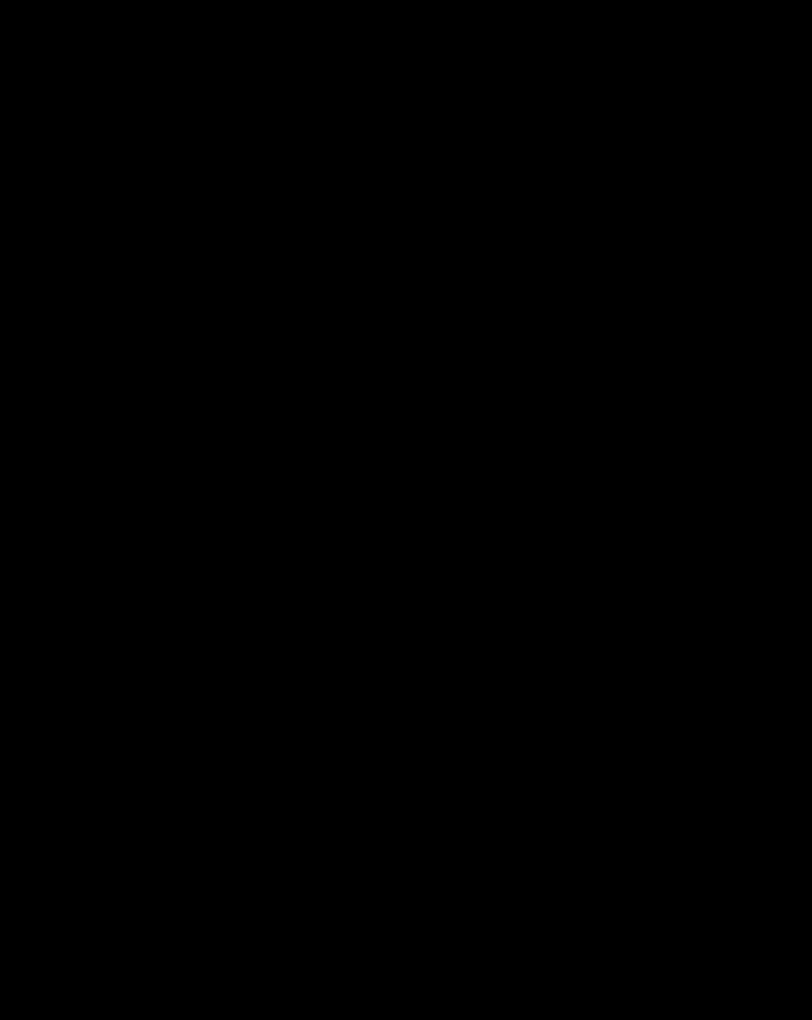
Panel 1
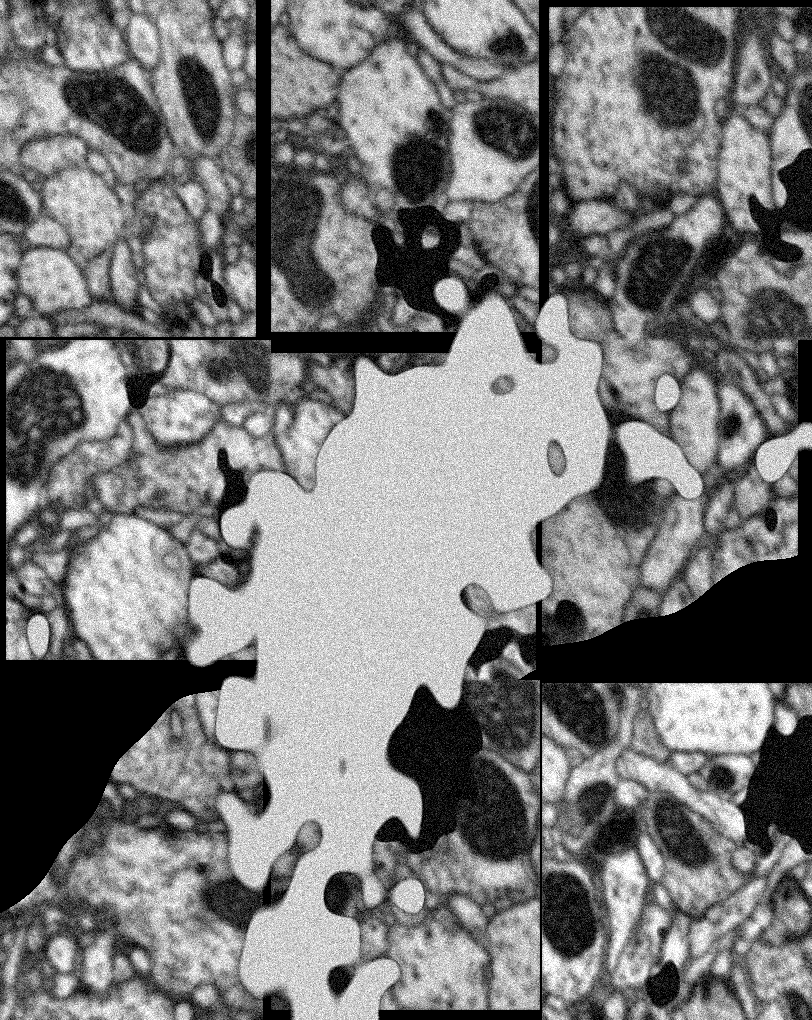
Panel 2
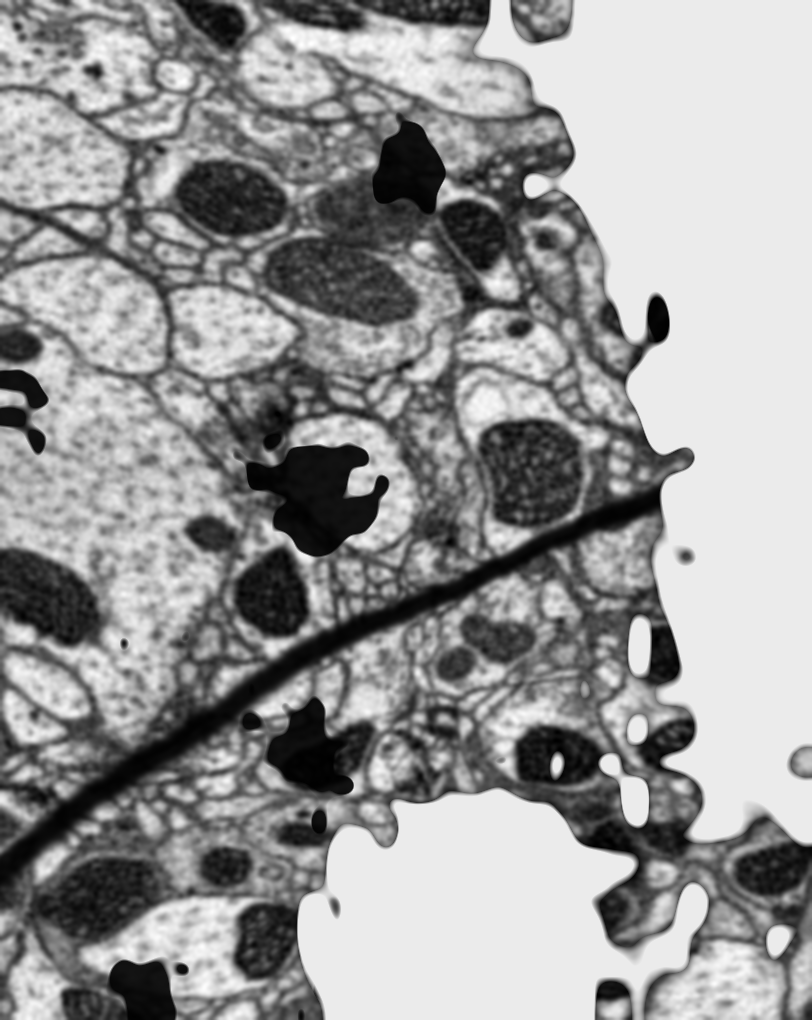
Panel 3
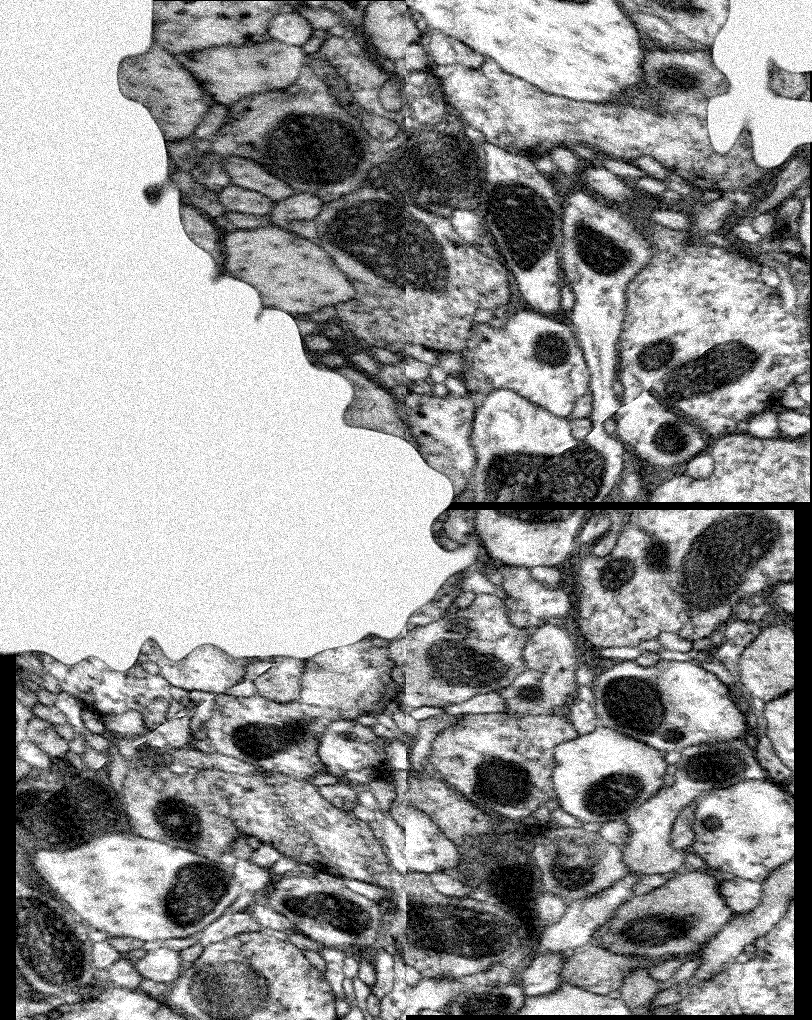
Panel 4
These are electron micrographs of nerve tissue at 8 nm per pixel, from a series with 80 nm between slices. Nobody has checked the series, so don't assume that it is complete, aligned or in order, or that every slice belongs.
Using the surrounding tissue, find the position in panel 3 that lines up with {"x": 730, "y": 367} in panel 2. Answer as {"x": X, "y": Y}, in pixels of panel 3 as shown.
{"x": 86, "y": 751}

